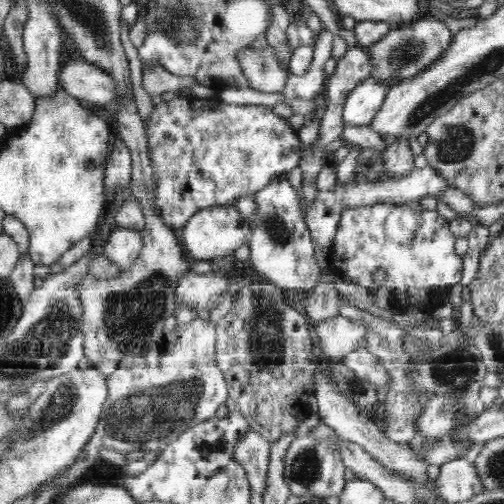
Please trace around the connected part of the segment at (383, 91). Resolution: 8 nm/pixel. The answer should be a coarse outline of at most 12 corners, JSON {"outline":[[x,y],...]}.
{"outline":[[364,79],[348,93],[344,126],[366,126],[388,85]]}

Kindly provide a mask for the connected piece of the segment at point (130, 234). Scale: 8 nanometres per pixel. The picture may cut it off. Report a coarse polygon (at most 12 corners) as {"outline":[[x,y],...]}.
{"outline":[[118,226],[102,256],[130,268],[143,244],[140,231]]}

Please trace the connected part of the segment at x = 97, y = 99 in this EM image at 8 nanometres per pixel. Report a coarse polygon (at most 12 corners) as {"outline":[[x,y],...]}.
{"outline":[[69,58],[58,81],[93,105],[116,100],[116,81],[84,59]]}

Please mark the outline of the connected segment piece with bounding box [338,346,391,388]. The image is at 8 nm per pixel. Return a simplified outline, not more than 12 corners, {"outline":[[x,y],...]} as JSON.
{"outline":[[362,346],[338,361],[356,376],[391,387],[389,372]]}

